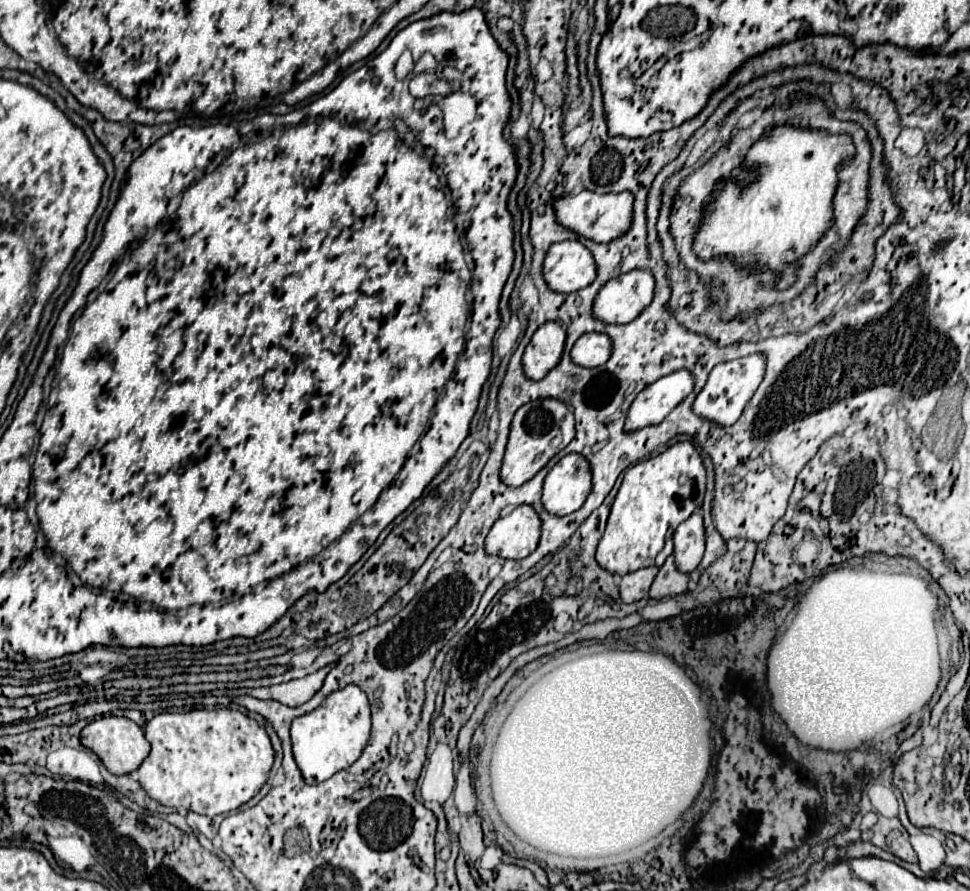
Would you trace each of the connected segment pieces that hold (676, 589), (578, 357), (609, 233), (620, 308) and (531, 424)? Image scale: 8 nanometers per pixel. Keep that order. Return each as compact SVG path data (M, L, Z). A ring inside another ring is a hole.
M667 557L667 561L659 569L659 573L657 573L657 577L655 577L653 585L651 585L649 597L659 601L663 597L683 595L683 593L687 593L687 585L689 585L689 575L687 573L681 573L675 567L673 557Z
M585 333L581 335L573 349L571 359L581 367L599 367L611 357L611 339L605 333Z
M581 191L579 195L569 195L569 197L557 199L553 203L553 207L557 213L557 221L563 227L573 229L575 233L579 233L595 243L611 243L631 229L633 201L635 201L635 197L629 191L607 193L607 195L599 195L593 191Z
M635 269L611 279L599 291L593 313L603 323L631 323L651 303L655 277L649 269Z
M555 399L549 401L551 403L527 403L513 417L501 467L501 481L509 487L519 487L535 477L575 437L571 407L567 407L565 403L555 403Z

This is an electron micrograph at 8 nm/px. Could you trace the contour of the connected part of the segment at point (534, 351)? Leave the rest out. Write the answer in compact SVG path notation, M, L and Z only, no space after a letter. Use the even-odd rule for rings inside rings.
M555 321L541 325L523 353L523 371L529 379L539 381L561 361L565 345L565 327Z

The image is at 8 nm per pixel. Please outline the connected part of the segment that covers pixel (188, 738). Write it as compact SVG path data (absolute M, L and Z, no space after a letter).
M219 708L215 709L215 711L193 709L189 711L189 713L159 713L159 715L155 715L155 717L145 725L145 737L147 737L147 741L151 743L151 753L149 753L149 757L143 761L143 765L139 767L139 783L141 783L141 787L147 791L147 795L149 795L151 799L155 799L157 803L161 803L161 805L167 805L167 807L173 807L173 809L185 807L187 811L193 811L193 813L199 813L199 815L207 815L207 817L215 817L215 815L221 815L221 813L235 811L235 809L239 809L241 805L245 805L253 795L257 795L259 789L261 789L261 787L265 785L265 781L267 781L267 775L269 775L269 771L271 771L271 765L273 765L275 757L265 727L259 725L257 721L249 719L247 715L243 715L243 713L239 713L239 711L233 711L233 709L230 708Z

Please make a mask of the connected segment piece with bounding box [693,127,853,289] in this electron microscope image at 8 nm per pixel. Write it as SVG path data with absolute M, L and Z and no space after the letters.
M791 127L773 129L767 139L759 139L747 153L747 167L759 173L759 181L747 187L737 187L733 183L725 185L721 195L711 203L711 213L697 231L693 245L695 253L701 259L709 259L713 255L731 255L747 265L767 265L781 273L777 287L789 287L795 281L793 269L797 257L809 251L831 225L831 199L837 189L835 165L851 155L853 145L845 135L827 135Z

